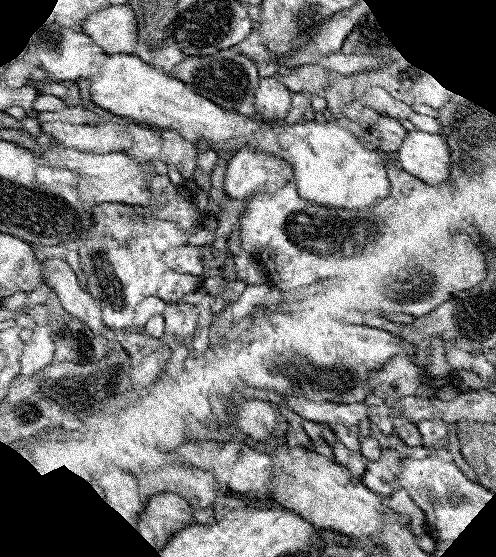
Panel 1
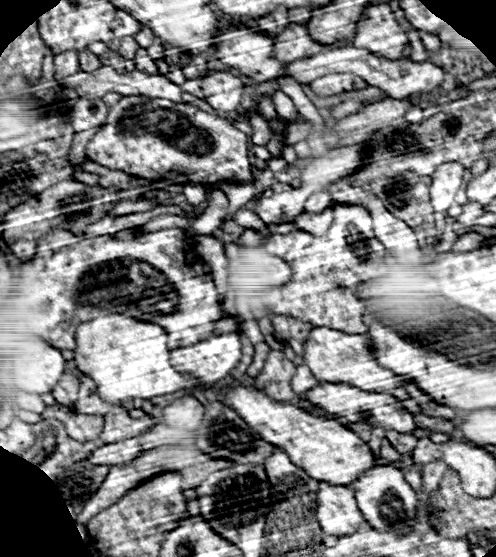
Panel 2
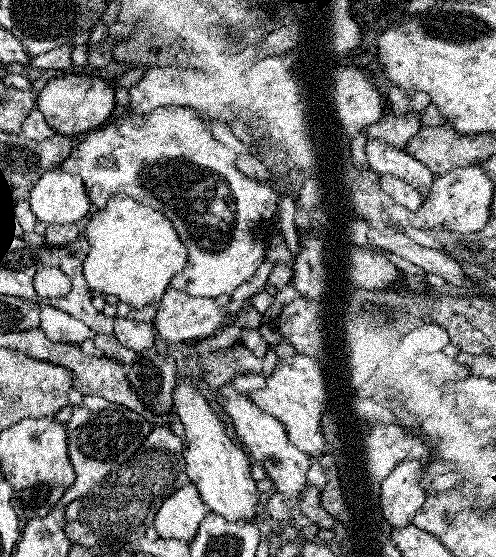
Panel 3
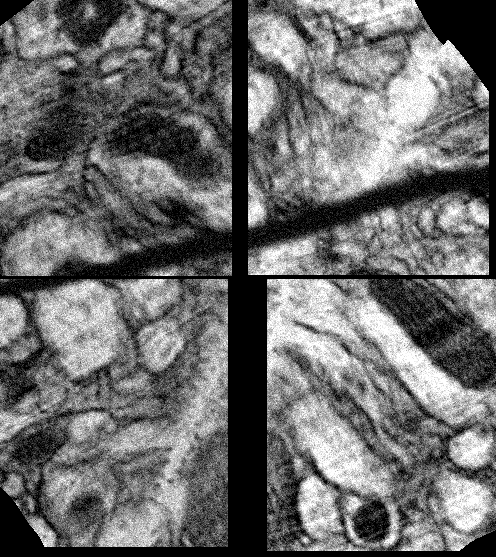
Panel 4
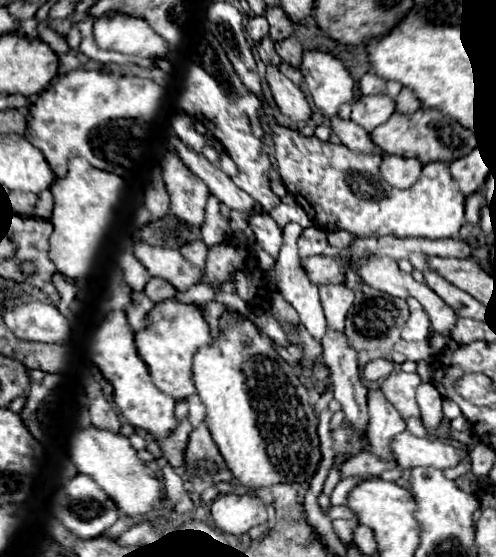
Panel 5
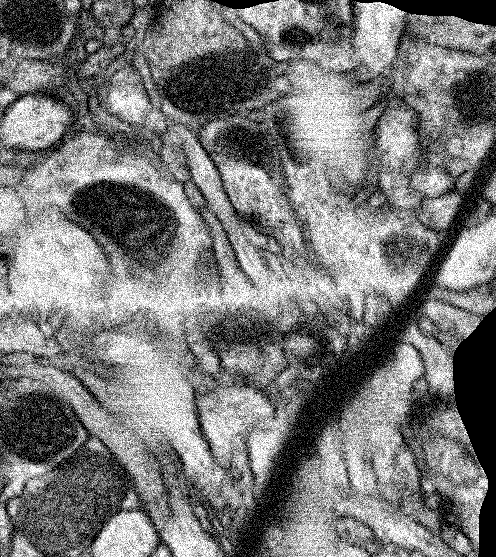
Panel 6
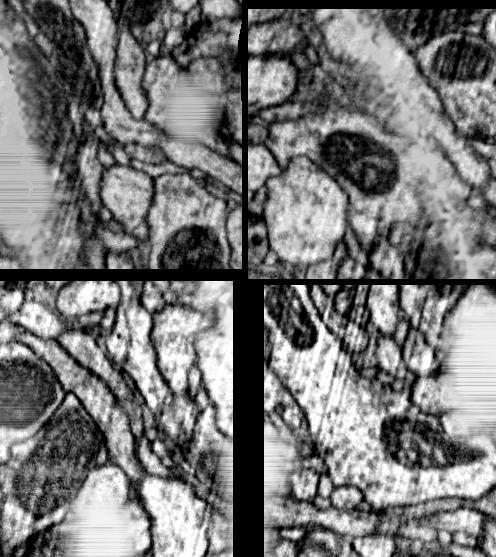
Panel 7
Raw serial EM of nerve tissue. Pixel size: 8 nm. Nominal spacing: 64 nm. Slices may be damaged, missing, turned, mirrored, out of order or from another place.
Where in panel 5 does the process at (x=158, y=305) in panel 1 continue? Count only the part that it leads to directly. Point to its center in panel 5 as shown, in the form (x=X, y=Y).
(x=268, y=234)

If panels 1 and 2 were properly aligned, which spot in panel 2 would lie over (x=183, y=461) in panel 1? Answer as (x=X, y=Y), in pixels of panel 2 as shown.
(x=316, y=67)

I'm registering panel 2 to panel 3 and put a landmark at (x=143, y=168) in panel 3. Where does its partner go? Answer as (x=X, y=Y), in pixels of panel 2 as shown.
(x=66, y=294)

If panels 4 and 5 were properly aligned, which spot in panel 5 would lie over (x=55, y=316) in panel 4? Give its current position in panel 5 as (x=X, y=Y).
(x=81, y=204)

